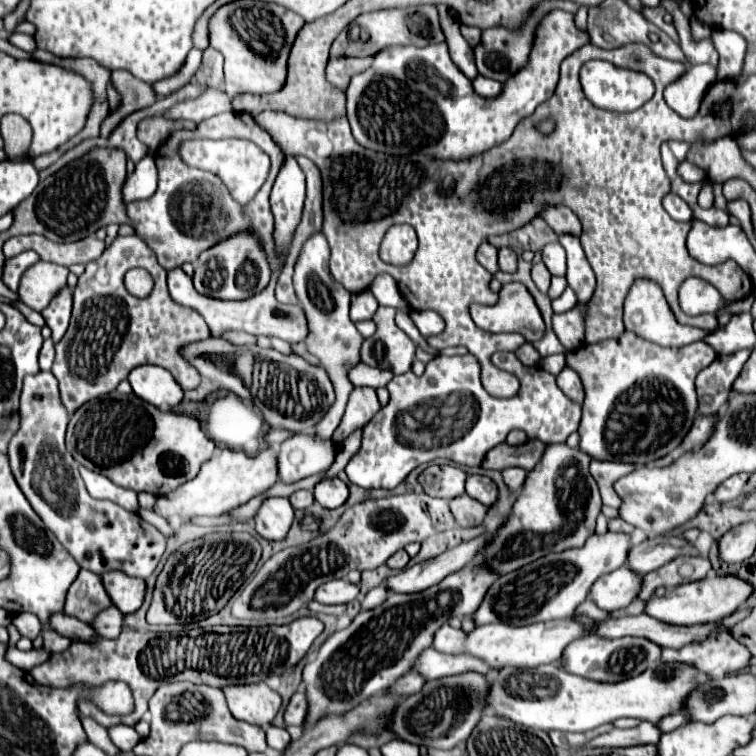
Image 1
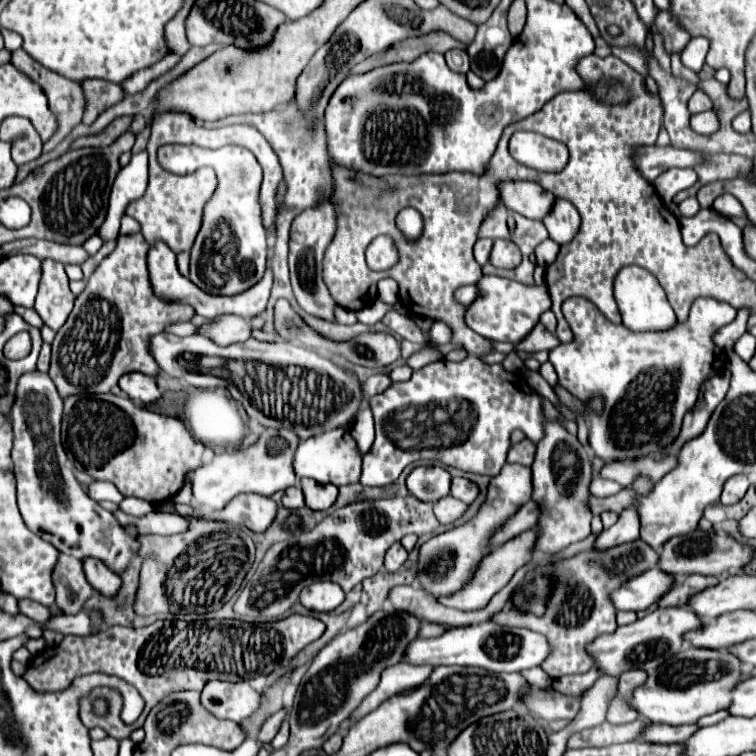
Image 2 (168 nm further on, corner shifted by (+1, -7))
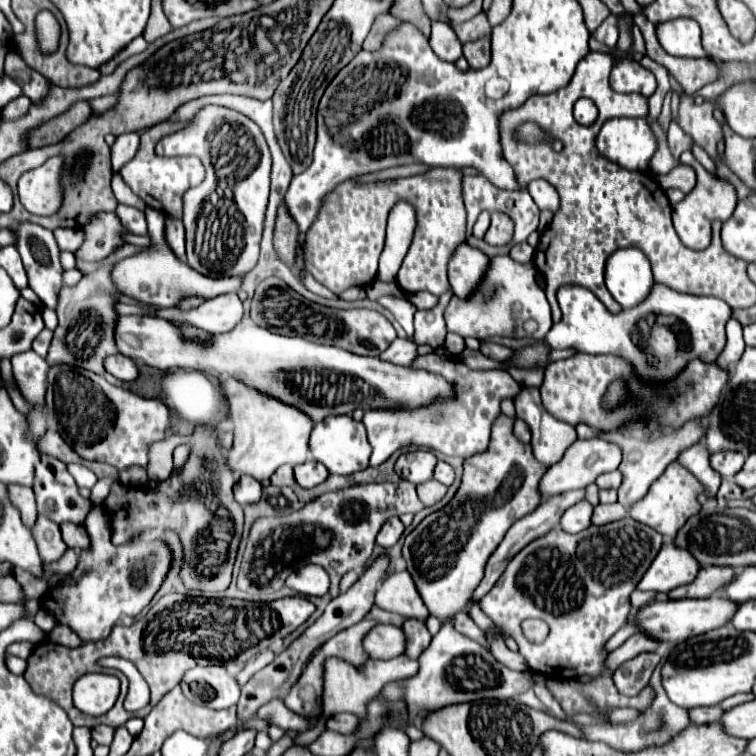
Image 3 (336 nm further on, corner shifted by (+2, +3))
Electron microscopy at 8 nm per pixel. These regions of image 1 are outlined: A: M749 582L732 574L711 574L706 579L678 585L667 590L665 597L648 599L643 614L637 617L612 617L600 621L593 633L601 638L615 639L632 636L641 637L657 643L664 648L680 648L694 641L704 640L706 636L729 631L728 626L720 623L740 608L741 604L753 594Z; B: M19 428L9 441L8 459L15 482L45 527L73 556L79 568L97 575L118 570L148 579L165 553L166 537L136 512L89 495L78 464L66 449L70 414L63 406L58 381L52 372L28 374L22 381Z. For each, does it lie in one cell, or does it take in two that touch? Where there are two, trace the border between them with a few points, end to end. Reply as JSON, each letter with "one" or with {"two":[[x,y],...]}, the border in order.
{"A":{"two":[[643,612],[661,621],[669,622],[672,625],[695,625],[709,621],[719,622]]},"B":"one"}

